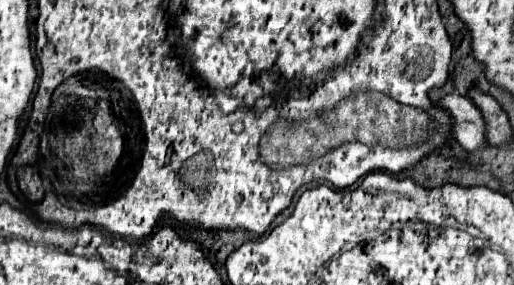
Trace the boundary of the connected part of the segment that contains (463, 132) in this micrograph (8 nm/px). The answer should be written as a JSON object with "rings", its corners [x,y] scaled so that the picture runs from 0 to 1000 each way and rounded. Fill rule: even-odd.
{"rings":[[[868,330],[856,351],[856,372],[872,379],[883,407],[883,484],[911,533],[926,533],[946,512],[946,428],[934,386],[911,337]]]}

